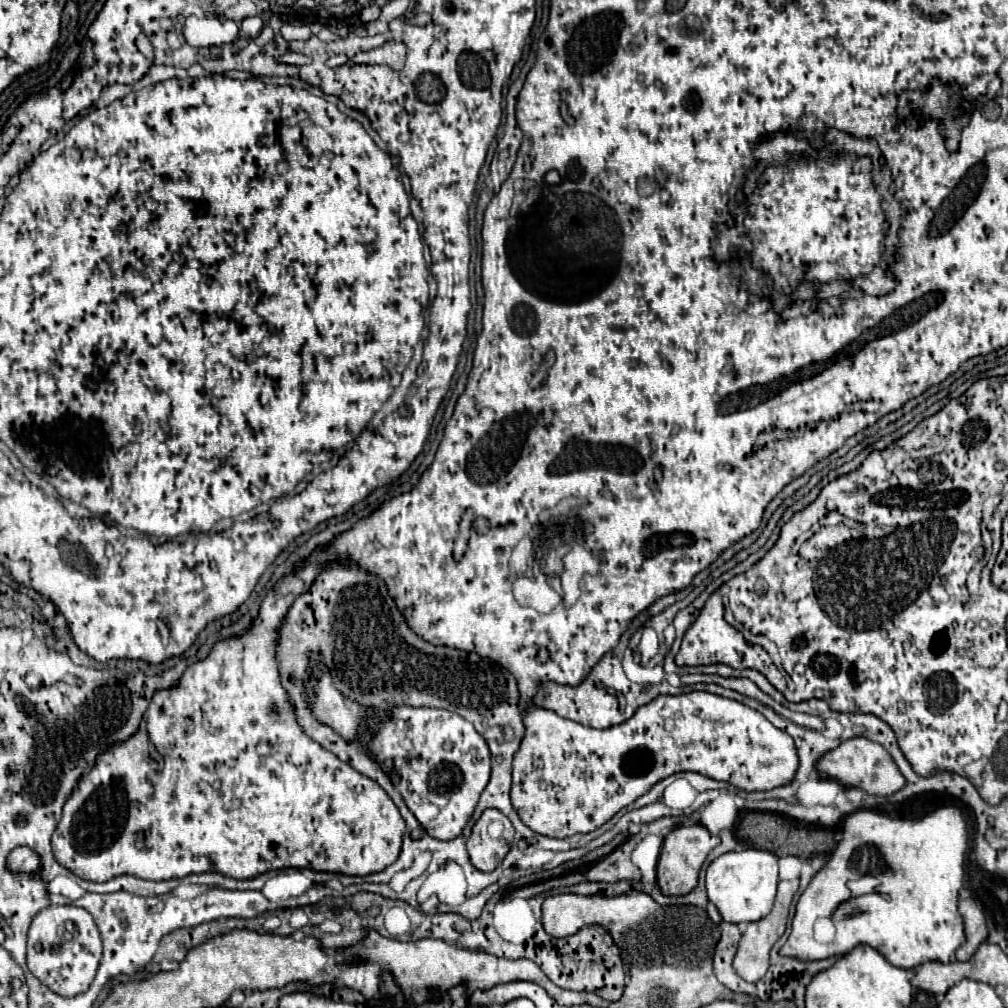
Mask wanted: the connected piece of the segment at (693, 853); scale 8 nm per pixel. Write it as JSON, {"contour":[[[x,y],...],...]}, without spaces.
{"contour":[[[702,824],[674,828],[664,838],[658,868],[656,868],[658,886],[660,886],[662,894],[666,894],[666,896],[684,896],[684,894],[692,892],[696,888],[696,884],[698,884],[698,874],[700,874],[700,868],[702,868],[706,856],[718,844],[720,844],[720,838],[716,834],[712,834],[712,832],[708,832],[708,828],[704,828]]]}

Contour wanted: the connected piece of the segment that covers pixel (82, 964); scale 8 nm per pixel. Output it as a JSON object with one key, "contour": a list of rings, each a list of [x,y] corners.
{"contour":[[[48,906],[32,920],[27,937],[30,972],[60,996],[76,996],[88,990],[102,958],[102,940],[92,916],[78,906]]]}

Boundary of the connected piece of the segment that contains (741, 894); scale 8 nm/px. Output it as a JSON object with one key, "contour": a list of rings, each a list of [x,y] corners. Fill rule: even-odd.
{"contour":[[[744,848],[740,852],[726,852],[716,858],[706,870],[708,900],[718,908],[724,922],[750,924],[764,918],[776,896],[778,884],[778,858],[768,850]]]}

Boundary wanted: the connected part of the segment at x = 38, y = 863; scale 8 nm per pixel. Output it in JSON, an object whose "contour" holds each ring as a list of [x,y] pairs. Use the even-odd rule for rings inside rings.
{"contour":[[[18,846],[10,852],[8,860],[6,860],[6,868],[14,874],[30,874],[36,876],[42,872],[42,860],[38,856],[38,852],[34,852],[28,846]]]}

